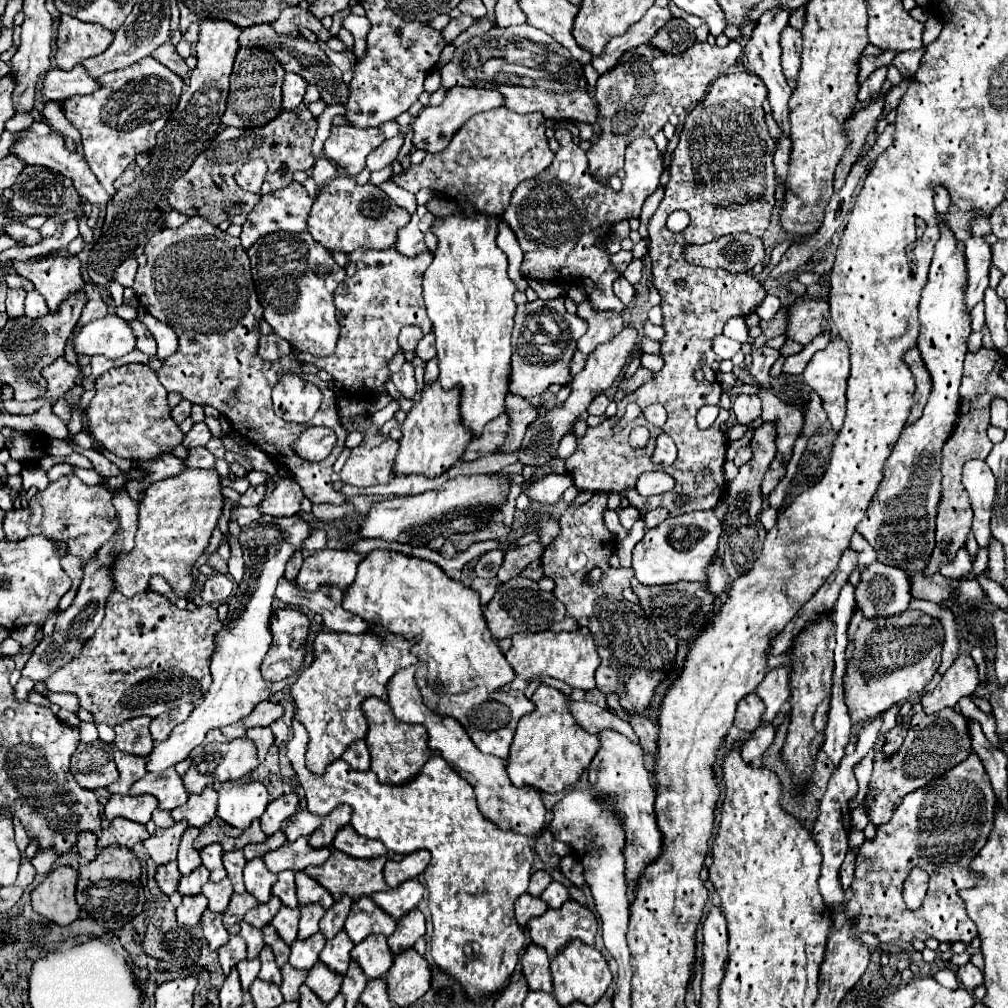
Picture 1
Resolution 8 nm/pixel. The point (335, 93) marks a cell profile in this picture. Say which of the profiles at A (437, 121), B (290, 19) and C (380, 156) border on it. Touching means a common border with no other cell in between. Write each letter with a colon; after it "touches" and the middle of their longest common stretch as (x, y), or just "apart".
A: apart
B: touches (281, 32)
C: apart

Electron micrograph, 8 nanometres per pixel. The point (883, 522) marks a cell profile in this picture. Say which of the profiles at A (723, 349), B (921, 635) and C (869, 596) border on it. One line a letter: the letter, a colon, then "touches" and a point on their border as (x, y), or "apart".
A: apart
B: apart
C: touches (892, 565)

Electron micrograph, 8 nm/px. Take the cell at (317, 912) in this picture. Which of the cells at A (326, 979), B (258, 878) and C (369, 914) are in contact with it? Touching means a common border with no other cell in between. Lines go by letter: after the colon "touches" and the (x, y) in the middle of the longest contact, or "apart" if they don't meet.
A: apart
B: apart
C: apart

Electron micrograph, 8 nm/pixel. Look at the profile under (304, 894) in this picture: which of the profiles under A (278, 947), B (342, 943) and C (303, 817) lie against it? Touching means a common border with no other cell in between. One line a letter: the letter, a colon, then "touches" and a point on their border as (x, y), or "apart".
A: apart
B: apart
C: apart

